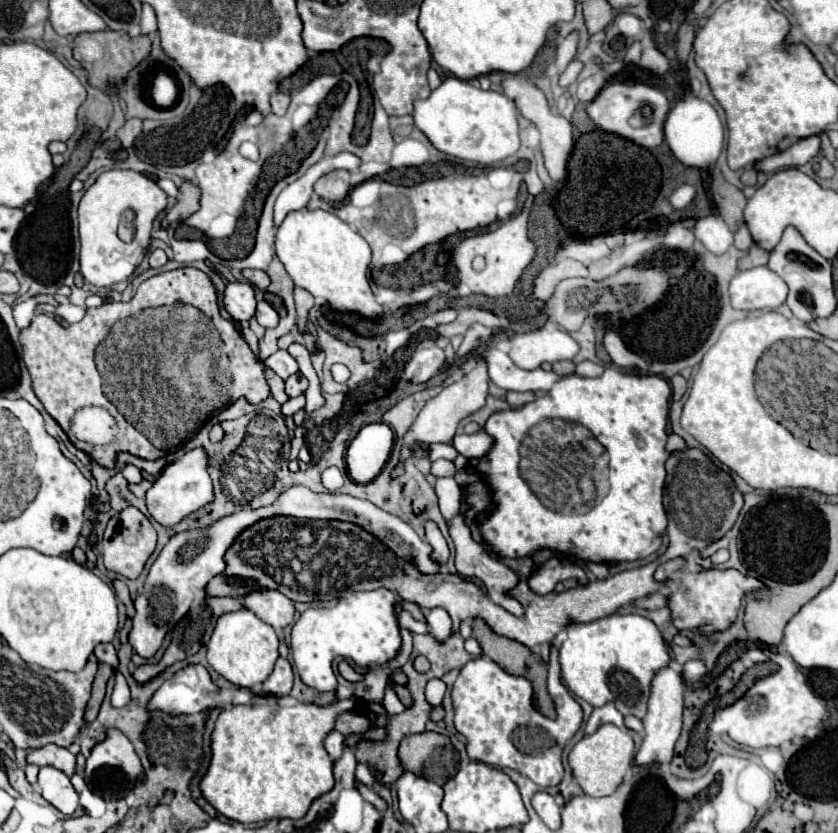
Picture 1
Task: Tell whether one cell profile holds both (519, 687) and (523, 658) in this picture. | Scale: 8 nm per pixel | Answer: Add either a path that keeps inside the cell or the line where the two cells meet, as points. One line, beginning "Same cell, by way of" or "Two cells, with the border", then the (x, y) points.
Two cells, with the border (484, 655), (494, 660), (505, 672), (530, 680), (534, 692), (534, 705), (541, 714), (547, 716)

